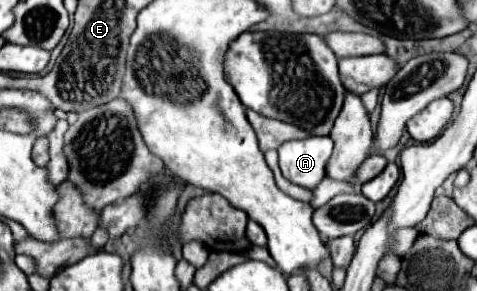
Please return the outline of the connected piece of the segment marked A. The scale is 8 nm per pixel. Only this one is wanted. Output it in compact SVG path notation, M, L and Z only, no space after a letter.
M308 136L304 140L290 140L278 148L280 170L286 180L302 188L314 188L326 176L334 142L330 136Z

